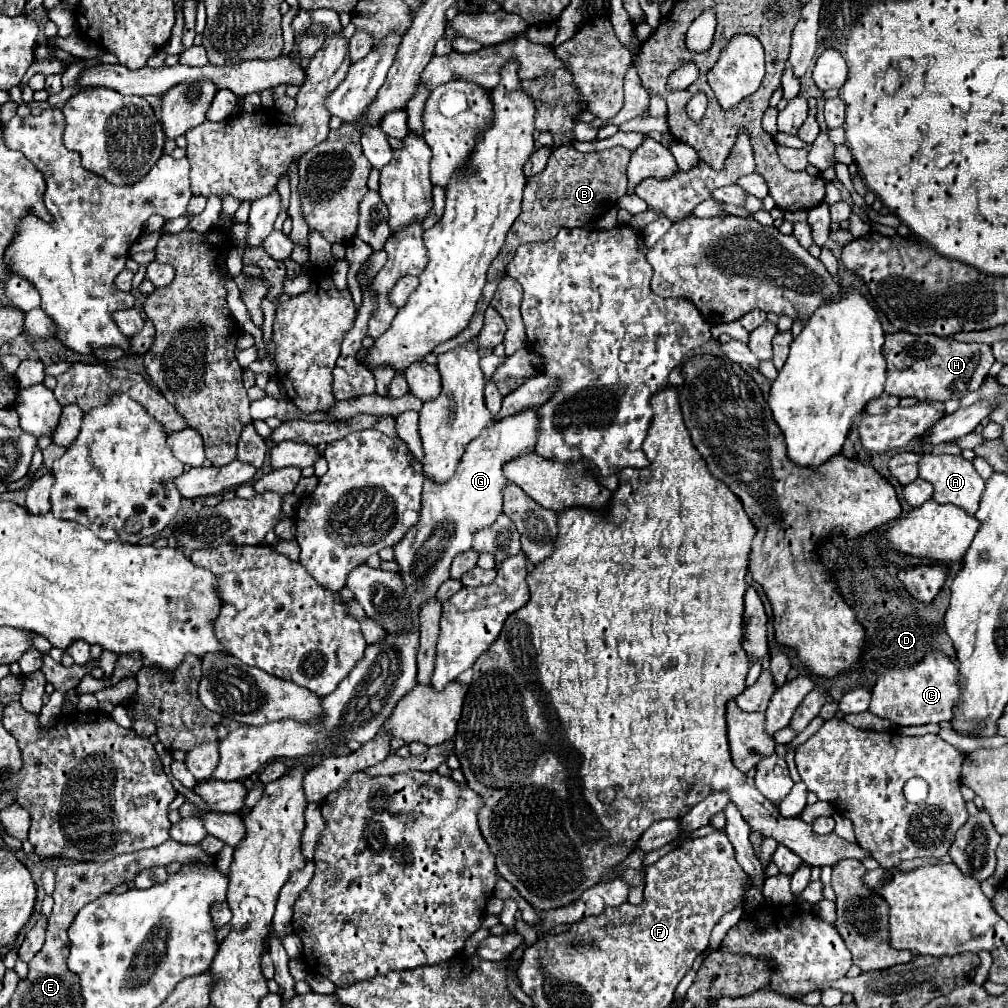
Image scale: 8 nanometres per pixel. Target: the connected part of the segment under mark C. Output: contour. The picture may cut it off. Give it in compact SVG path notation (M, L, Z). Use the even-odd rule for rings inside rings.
M935 653L925 657L919 665L909 671L887 671L877 679L873 687L873 699L869 711L877 717L889 719L895 725L927 725L927 723L941 723L951 721L955 717L957 697L961 697L959 685L959 671L955 663L943 655Z

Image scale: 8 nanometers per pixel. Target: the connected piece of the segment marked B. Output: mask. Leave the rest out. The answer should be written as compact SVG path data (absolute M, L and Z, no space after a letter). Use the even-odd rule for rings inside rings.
M561 145L553 149L547 167L529 177L523 191L523 211L517 221L511 225L505 245L501 247L497 259L493 259L487 279L497 279L505 271L507 263L513 259L513 253L521 243L531 241L549 241L557 235L561 227L583 227L597 221L609 209L617 205L617 199L627 193L627 163L631 151L625 147L611 147L605 151L581 153L573 145Z

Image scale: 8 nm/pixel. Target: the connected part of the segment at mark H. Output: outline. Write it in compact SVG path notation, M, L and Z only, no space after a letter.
M907 331L885 335L883 353L887 361L885 393L913 397L917 401L949 401L977 391L985 381L995 357L985 343L959 343L939 335L913 335Z

